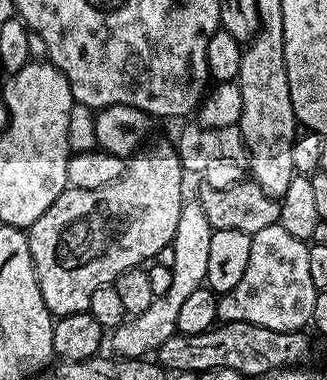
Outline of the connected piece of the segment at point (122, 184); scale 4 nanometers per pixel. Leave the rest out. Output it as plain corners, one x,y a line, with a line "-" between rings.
174,144
155,145
152,149
144,148
127,161
127,170
109,187
100,189
65,190
33,223
27,233
29,251
33,259
33,267
37,275
37,283
41,287
41,299
45,299
45,307
52,318
58,319
74,313
86,313
89,299
93,299
93,291
110,285
130,269
137,269
154,262
159,252
170,246
173,235
177,231
177,219
181,219
181,207
185,200
183,194
183,177
185,170
179,162
179,150

